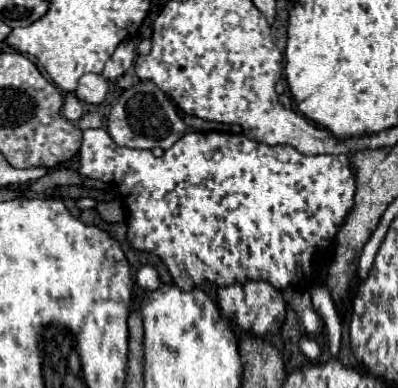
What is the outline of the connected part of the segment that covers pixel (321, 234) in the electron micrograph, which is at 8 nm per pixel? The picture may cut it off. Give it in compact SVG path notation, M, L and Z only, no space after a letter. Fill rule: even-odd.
M86 129L84 131L84 141L80 147L80 169L78 173L88 179L98 179L104 183L114 183L118 191L124 197L124 203L128 207L128 243L134 249L140 251L150 251L158 255L164 265L168 267L174 283L182 289L194 289L196 285L210 281L216 285L230 285L236 281L246 281L246 279L264 279L272 283L276 289L286 289L290 285L310 285L316 259L320 255L326 255L326 249L334 243L336 233L344 225L344 219L352 211L354 205L354 195L356 195L356 173L352 169L350 157L348 155L302 155L290 145L266 145L260 141L254 141L242 133L218 133L218 131L196 131L196 133L186 133L172 149L168 149L162 157L154 157L150 151L138 151L138 149L120 149L106 133L106 129ZM218 149L212 159L206 159L206 153Z

